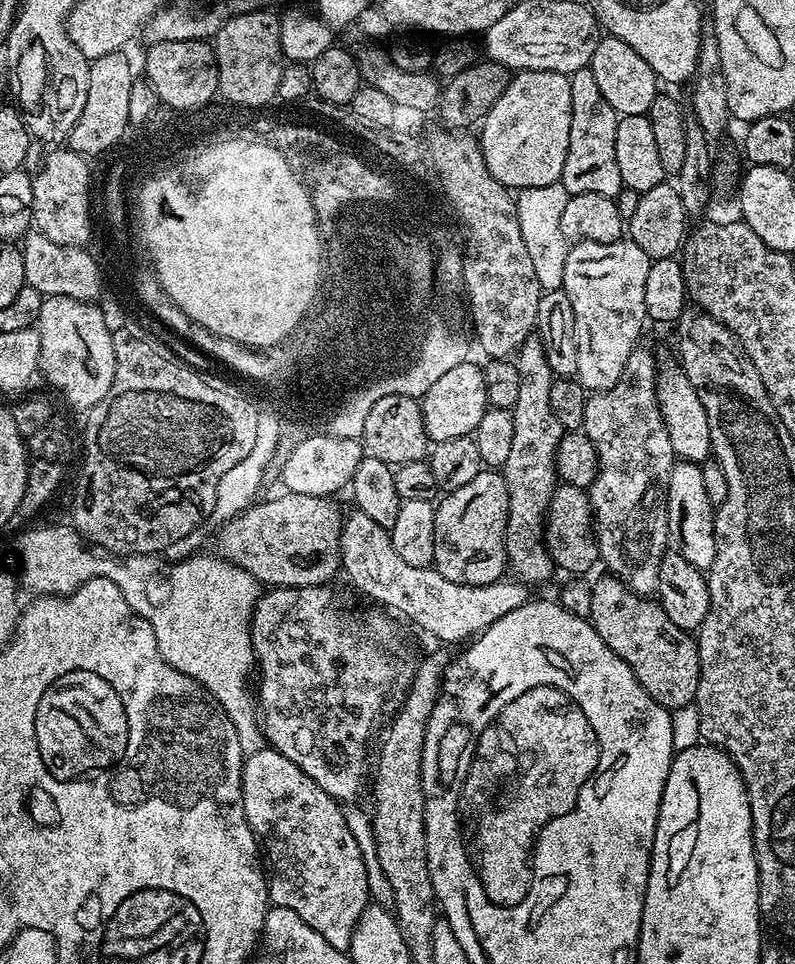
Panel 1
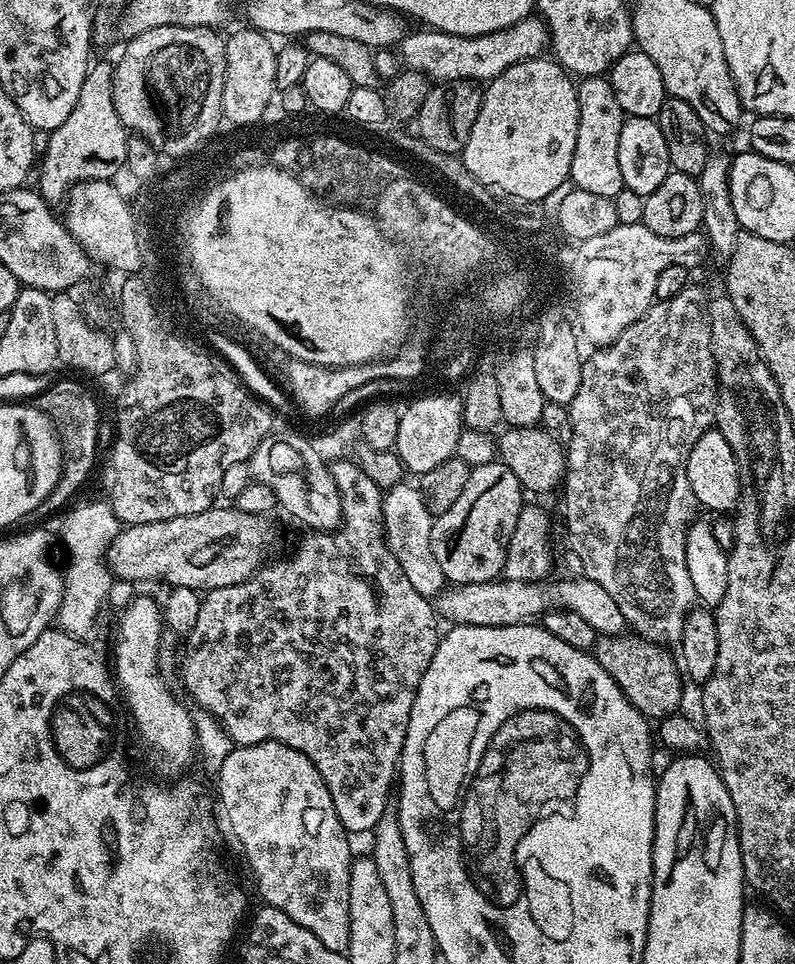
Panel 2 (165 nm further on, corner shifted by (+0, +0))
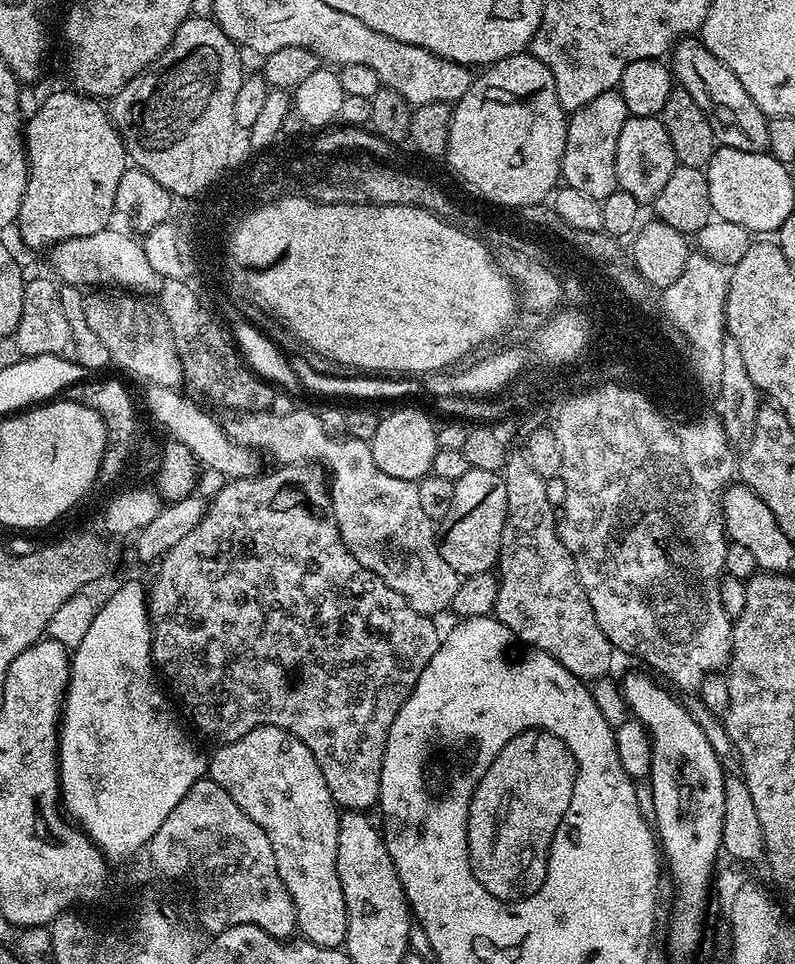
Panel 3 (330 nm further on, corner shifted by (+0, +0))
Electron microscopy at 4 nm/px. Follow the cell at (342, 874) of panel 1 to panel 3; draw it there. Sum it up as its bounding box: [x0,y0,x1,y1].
[206,726,346,948]

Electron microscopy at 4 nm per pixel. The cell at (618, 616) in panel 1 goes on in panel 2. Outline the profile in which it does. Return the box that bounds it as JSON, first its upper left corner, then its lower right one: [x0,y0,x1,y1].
[594,634,685,718]

